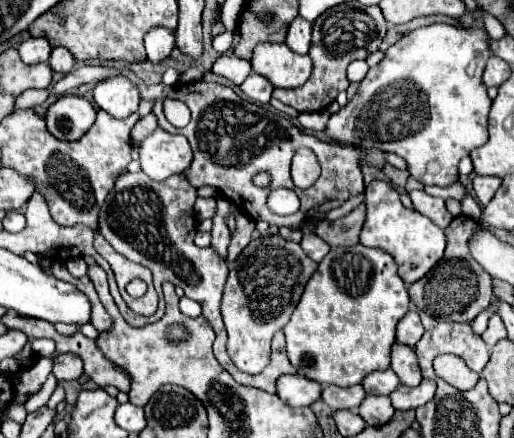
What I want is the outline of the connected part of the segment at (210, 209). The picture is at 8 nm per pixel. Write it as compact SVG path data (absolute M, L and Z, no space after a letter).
M198 198L196 206L194 206L196 218L204 220L204 218L212 218L216 214L216 198Z

